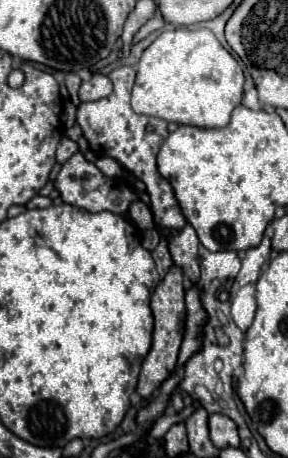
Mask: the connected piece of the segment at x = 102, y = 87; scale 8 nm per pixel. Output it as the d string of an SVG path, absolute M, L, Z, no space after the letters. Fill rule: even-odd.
M95 73L89 81L83 81L79 89L79 99L81 101L97 101L103 99L111 93L111 81L103 73Z

